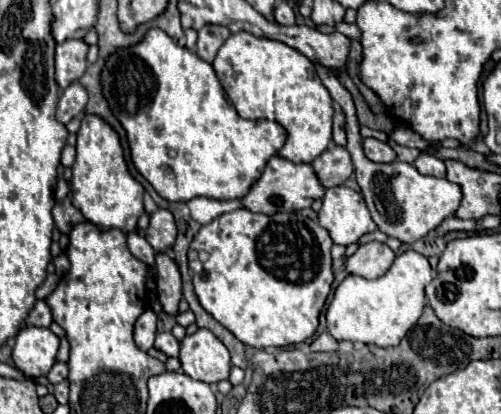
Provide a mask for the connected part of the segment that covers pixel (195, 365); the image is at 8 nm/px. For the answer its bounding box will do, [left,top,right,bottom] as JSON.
[180,328,230,384]

